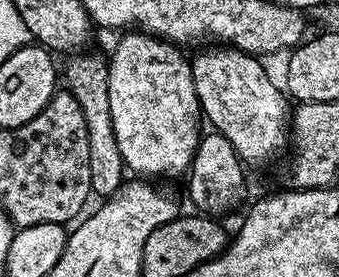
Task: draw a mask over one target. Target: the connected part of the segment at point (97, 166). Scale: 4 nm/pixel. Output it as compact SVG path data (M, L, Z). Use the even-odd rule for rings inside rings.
M78 52L64 66L64 86L72 96L76 96L76 104L84 112L84 122L88 124L88 176L90 188L99 199L112 197L124 185L124 163L120 156L120 144L116 144L116 132L112 128L112 108L108 102L108 62L98 54Z

